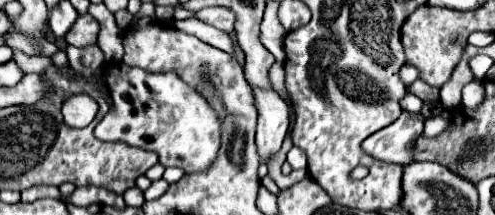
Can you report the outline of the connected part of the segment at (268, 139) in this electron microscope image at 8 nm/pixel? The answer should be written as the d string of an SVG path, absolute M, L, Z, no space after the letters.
M252 87L254 105L258 109L258 127L256 127L256 145L262 161L276 153L290 127L290 109L286 101L268 89Z

